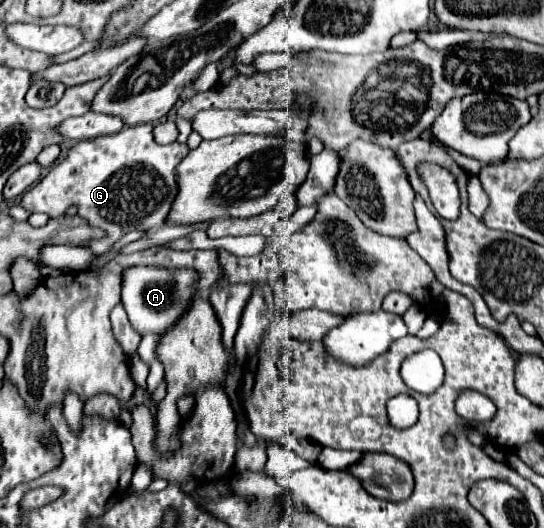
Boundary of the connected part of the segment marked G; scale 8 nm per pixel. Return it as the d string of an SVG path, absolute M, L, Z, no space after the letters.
M139 124L139 126L125 126L117 134L107 134L91 140L77 142L65 160L55 164L49 174L39 180L33 188L23 194L21 206L29 212L45 212L47 216L61 216L67 208L77 206L79 216L83 216L91 226L107 230L107 236L101 240L91 240L87 244L95 254L103 254L117 242L123 234L131 230L149 230L155 226L165 224L165 218L171 210L171 202L177 196L177 180L175 180L175 166L181 158L189 152L187 144L167 144L161 146L153 140L153 124Z

